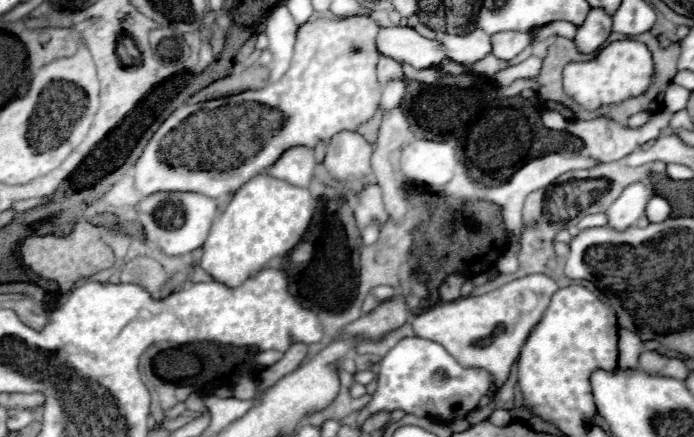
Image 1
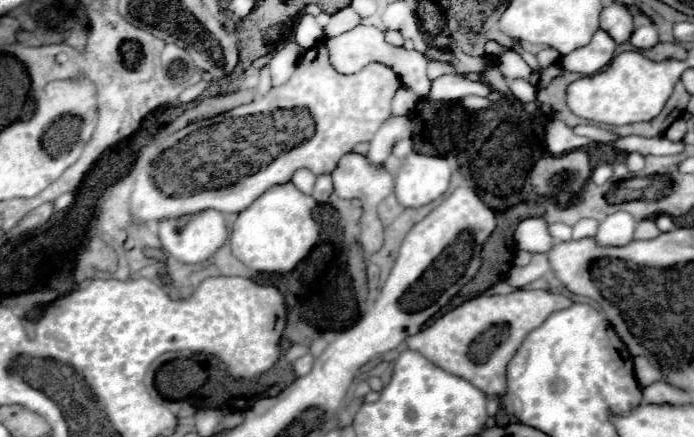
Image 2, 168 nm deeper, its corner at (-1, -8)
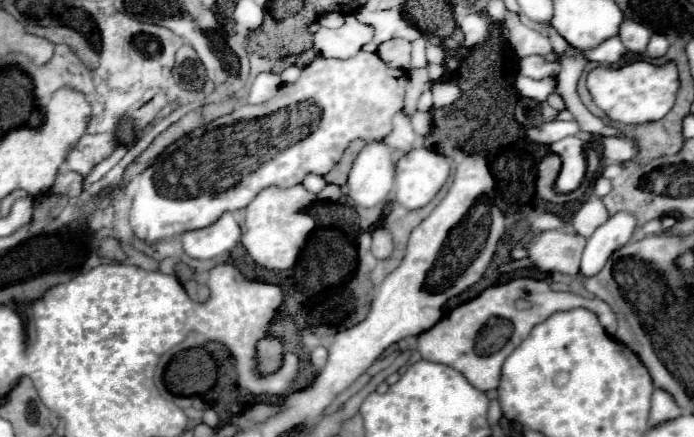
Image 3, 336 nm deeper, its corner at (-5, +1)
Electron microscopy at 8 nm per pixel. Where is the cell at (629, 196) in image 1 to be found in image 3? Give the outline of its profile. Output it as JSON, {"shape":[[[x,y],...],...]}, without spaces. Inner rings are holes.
{"shape":[[[619,211],[611,215],[607,223],[603,223],[587,239],[587,247],[581,259],[581,275],[583,277],[597,275],[605,265],[605,261],[609,259],[609,255],[633,239],[635,227],[637,227],[637,219],[631,213]]]}

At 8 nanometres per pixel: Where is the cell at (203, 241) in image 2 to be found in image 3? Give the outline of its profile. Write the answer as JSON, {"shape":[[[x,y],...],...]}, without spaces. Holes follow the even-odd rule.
{"shape":[[[225,213],[209,227],[185,231],[185,235],[181,235],[181,245],[183,251],[193,259],[213,259],[229,253],[239,243],[239,237],[241,229],[233,213]]]}

